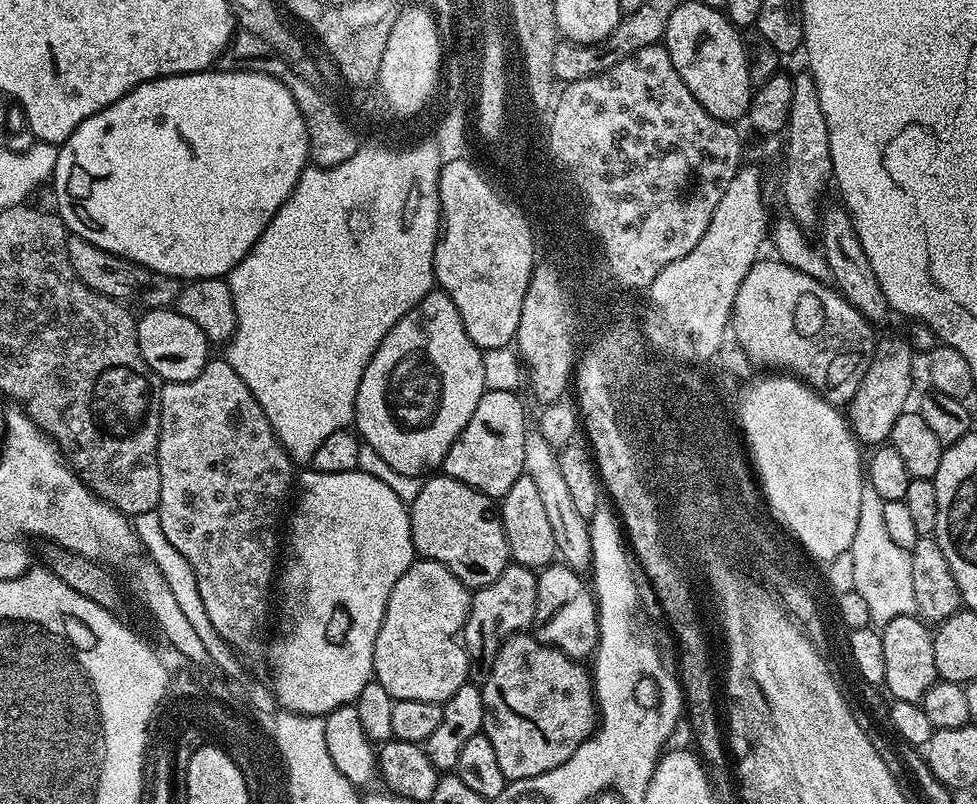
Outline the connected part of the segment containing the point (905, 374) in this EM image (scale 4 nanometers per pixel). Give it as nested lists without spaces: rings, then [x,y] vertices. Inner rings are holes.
[[[880,336],[876,341],[869,368],[857,392],[846,405],[848,425],[857,440],[864,446],[880,446],[891,437],[894,424],[909,407],[908,395],[912,392],[912,356],[914,349],[907,339],[900,336]]]

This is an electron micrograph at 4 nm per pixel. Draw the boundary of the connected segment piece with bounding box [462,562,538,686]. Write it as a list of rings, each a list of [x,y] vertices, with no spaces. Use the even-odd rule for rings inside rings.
[[[512,562],[509,563],[509,566],[506,570],[502,570],[502,574],[498,574],[498,578],[494,578],[494,582],[490,582],[485,588],[477,588],[471,593],[470,603],[468,605],[468,620],[464,623],[464,631],[462,633],[464,653],[468,655],[468,680],[471,681],[471,683],[483,686],[490,678],[490,670],[494,666],[498,650],[504,644],[505,640],[511,640],[513,636],[523,633],[525,630],[531,629],[533,627],[534,621],[536,619],[536,603],[538,602],[538,582],[536,581],[536,578],[537,573],[533,571],[533,569]]]

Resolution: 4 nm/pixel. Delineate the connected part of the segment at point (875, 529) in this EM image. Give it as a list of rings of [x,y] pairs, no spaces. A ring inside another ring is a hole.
[[[865,483],[858,510],[858,527],[848,551],[853,591],[865,599],[870,611],[870,622],[878,628],[883,628],[896,617],[913,615],[917,604],[914,582],[911,581],[911,553],[891,541],[886,522],[883,521],[884,502],[878,490]]]

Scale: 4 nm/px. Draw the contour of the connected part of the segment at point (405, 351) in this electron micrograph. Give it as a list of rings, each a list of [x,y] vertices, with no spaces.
[[[439,290],[428,292],[419,304],[388,331],[362,374],[356,395],[355,431],[363,443],[374,446],[394,470],[423,477],[443,465],[452,443],[462,434],[466,422],[486,391],[482,378],[483,351],[466,334],[458,306]]]

